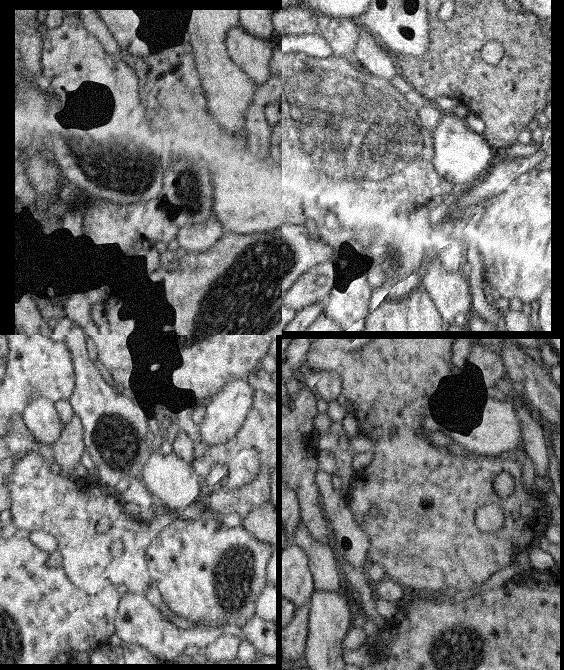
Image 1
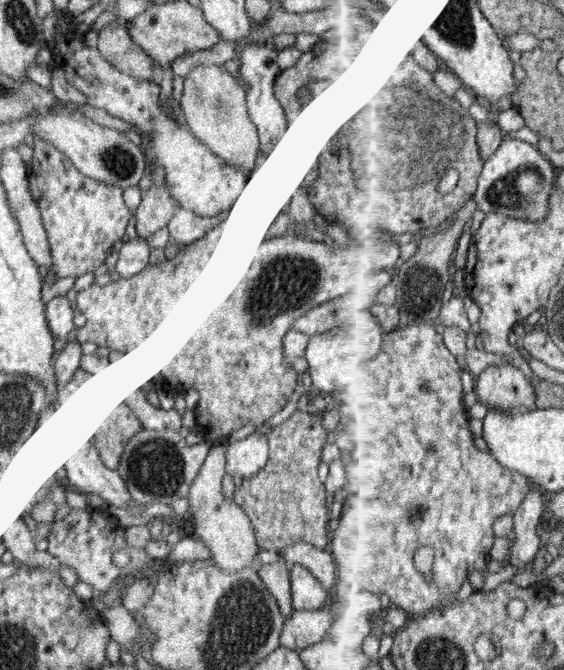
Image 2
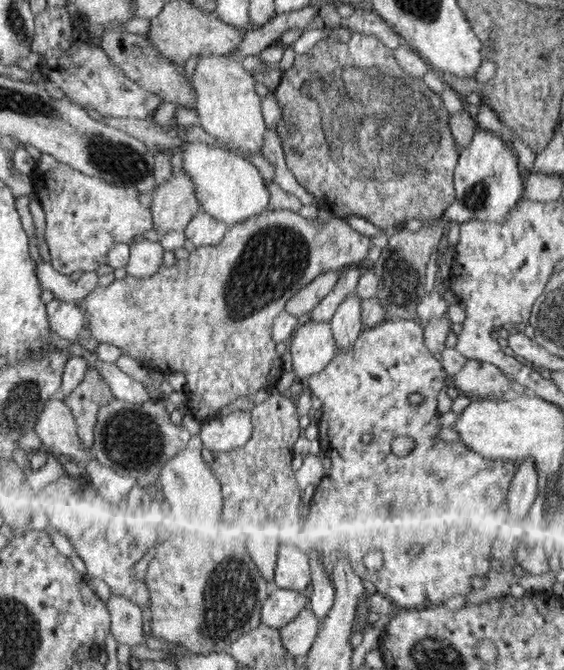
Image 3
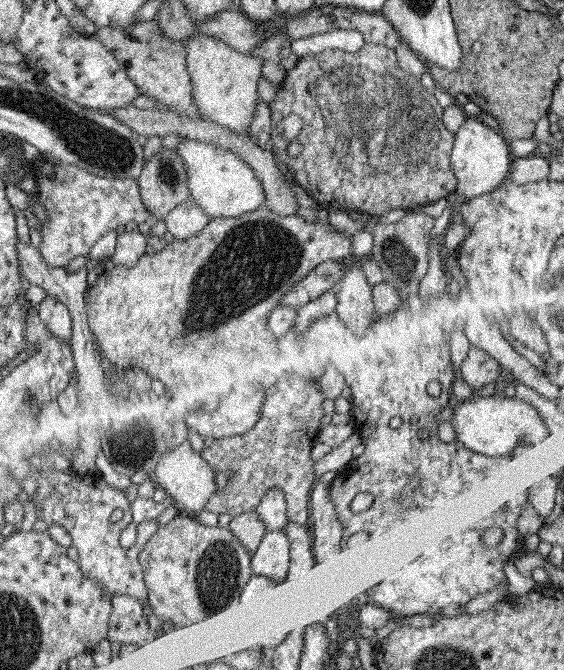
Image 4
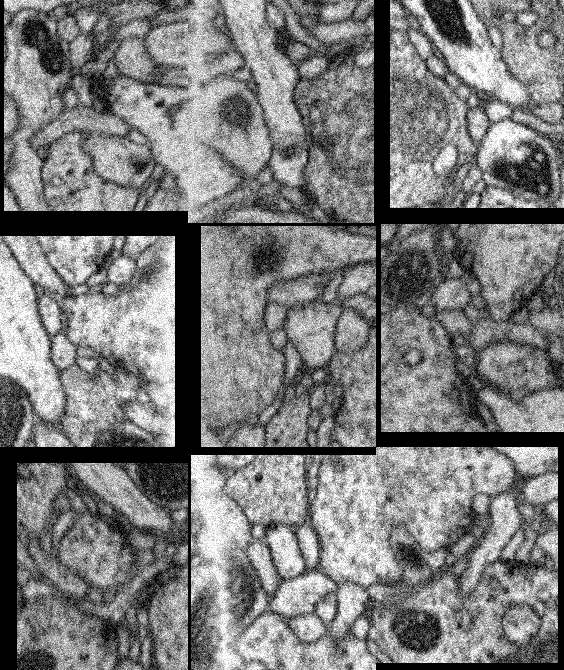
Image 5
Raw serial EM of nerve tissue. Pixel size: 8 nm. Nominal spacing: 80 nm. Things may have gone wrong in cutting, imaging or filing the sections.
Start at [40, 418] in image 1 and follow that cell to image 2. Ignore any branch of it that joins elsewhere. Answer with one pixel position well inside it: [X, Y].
[86, 469]

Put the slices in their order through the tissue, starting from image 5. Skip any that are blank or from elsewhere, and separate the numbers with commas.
5, 2, 3, 4, 1

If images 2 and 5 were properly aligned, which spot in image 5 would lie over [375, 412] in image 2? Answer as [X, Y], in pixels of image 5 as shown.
[361, 396]

